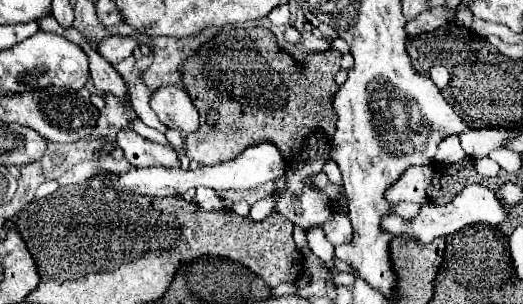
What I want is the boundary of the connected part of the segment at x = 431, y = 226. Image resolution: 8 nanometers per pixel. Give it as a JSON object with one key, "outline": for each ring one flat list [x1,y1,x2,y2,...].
{"outline":[[469,184,463,188,461,194,457,194,451,202,443,204,443,206,437,206,433,202,425,202,421,206,421,212,411,220,403,220,399,214,391,212,387,214,383,220,381,220,381,228,385,232,391,232,393,236,407,236,407,238,413,238,415,242,419,244,429,244,433,242,435,238,439,236,449,236,469,224,499,224,505,220,505,212,503,212,503,204,497,200,497,196,485,188,485,186,479,186,479,184]]}

